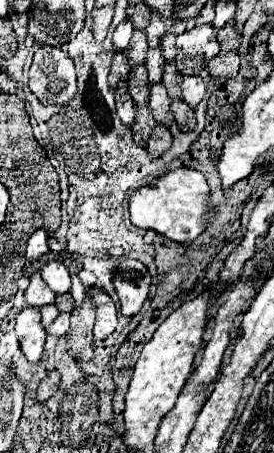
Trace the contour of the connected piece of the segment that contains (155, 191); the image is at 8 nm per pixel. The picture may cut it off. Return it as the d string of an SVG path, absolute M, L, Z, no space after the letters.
M189 167L169 171L157 179L153 179L151 185L139 187L129 197L131 223L137 229L145 229L145 231L153 229L177 243L193 241L205 231L205 217L209 211L207 195L209 195L209 185L207 185L203 173L189 169Z

